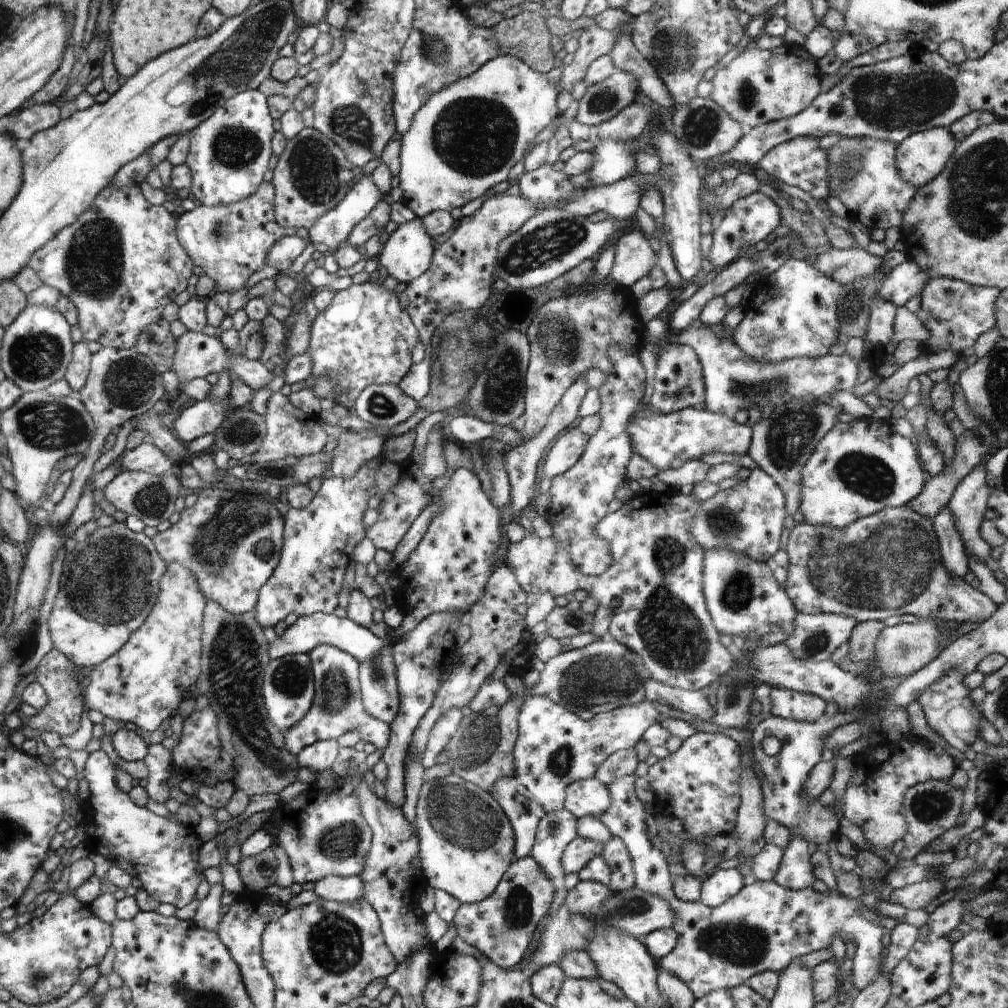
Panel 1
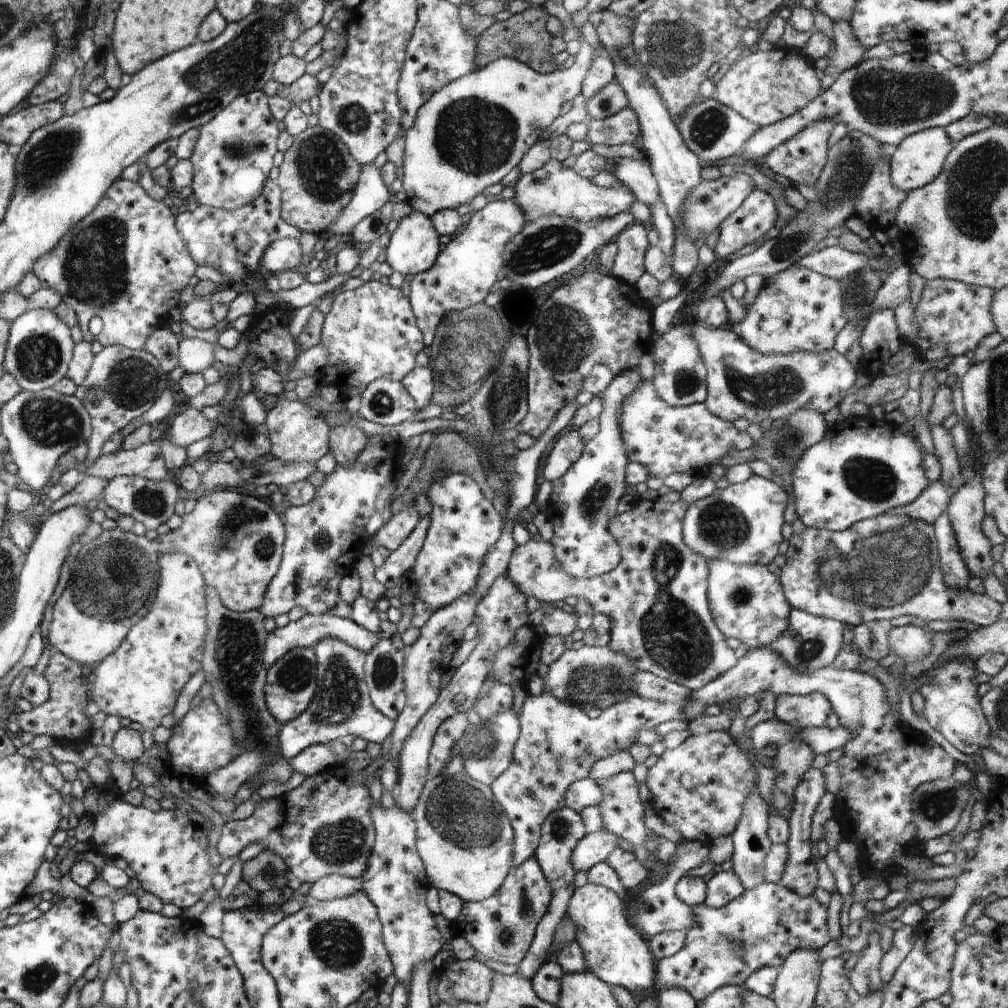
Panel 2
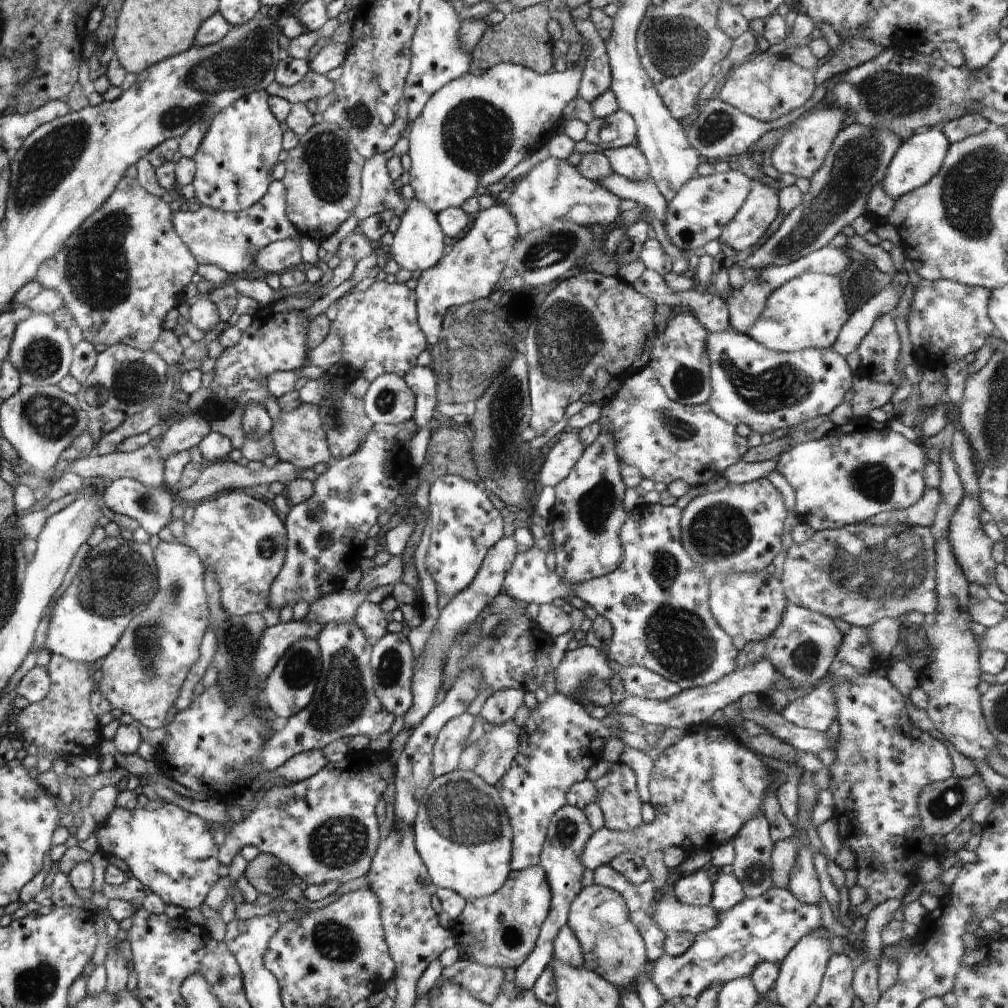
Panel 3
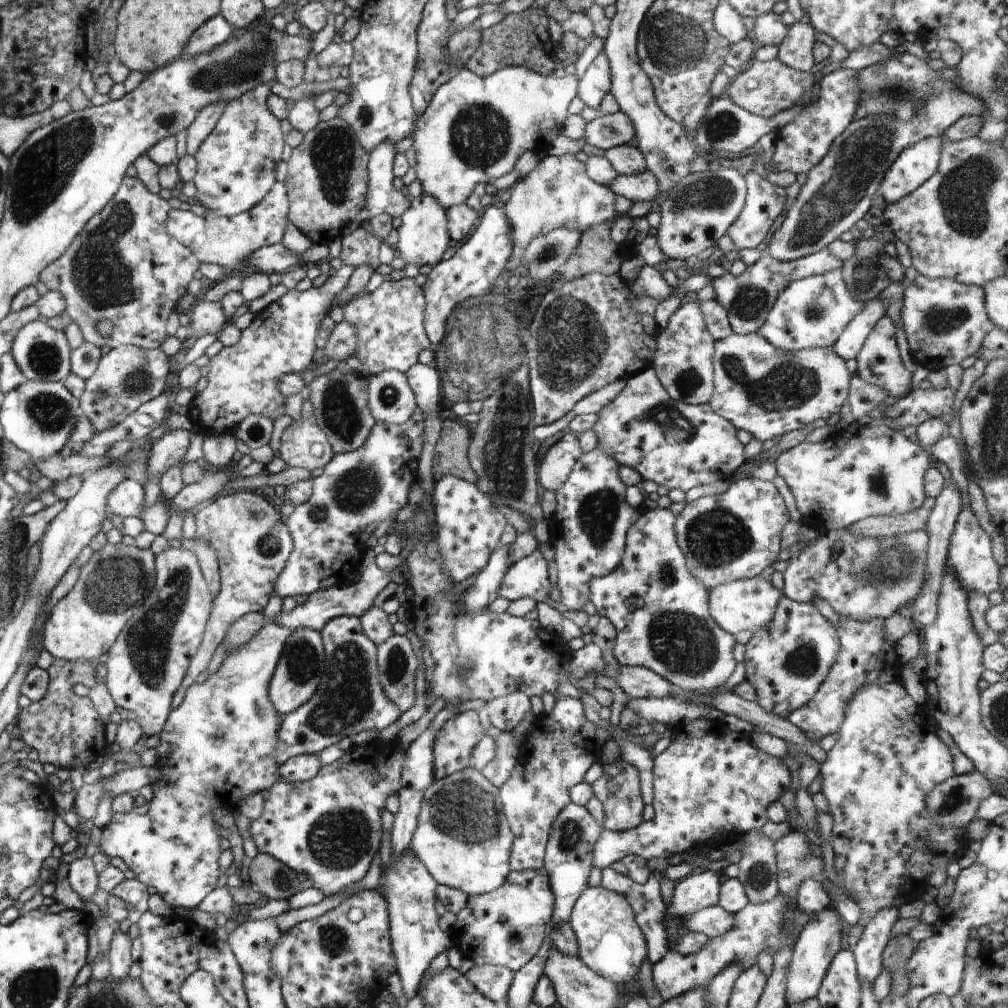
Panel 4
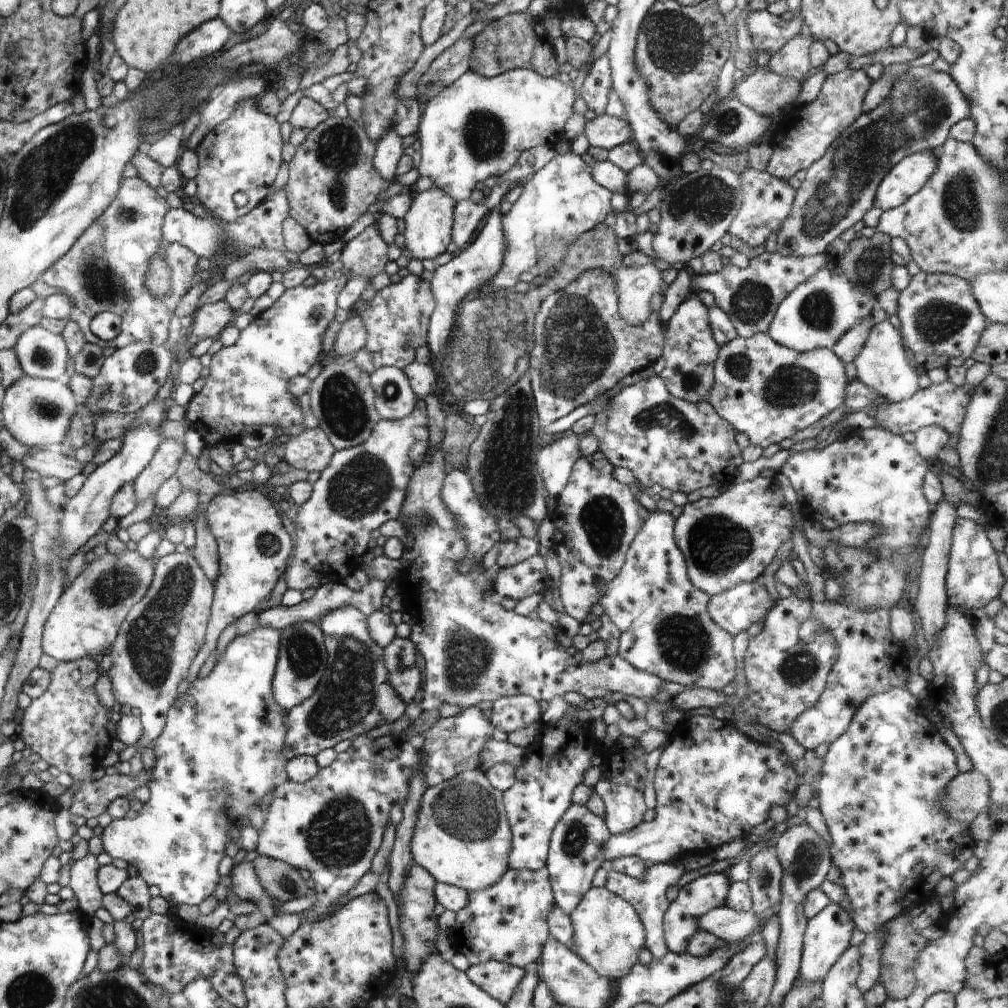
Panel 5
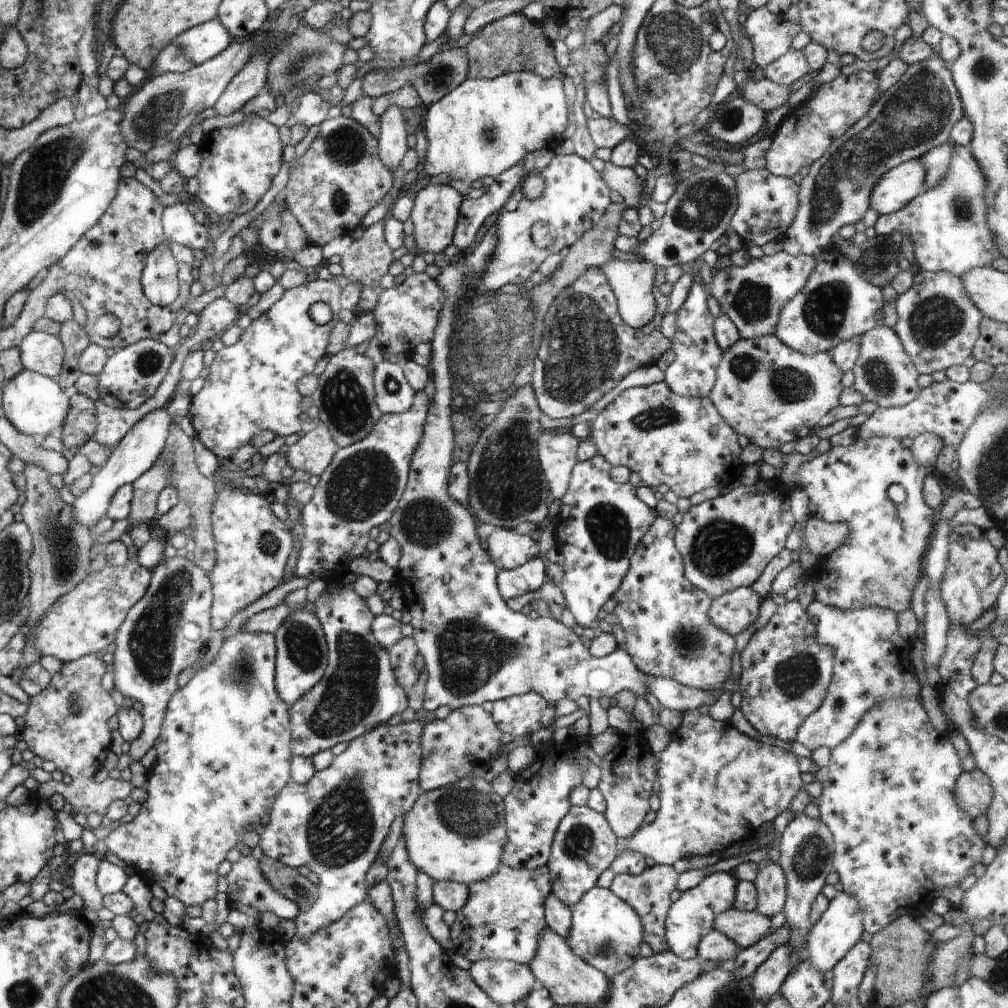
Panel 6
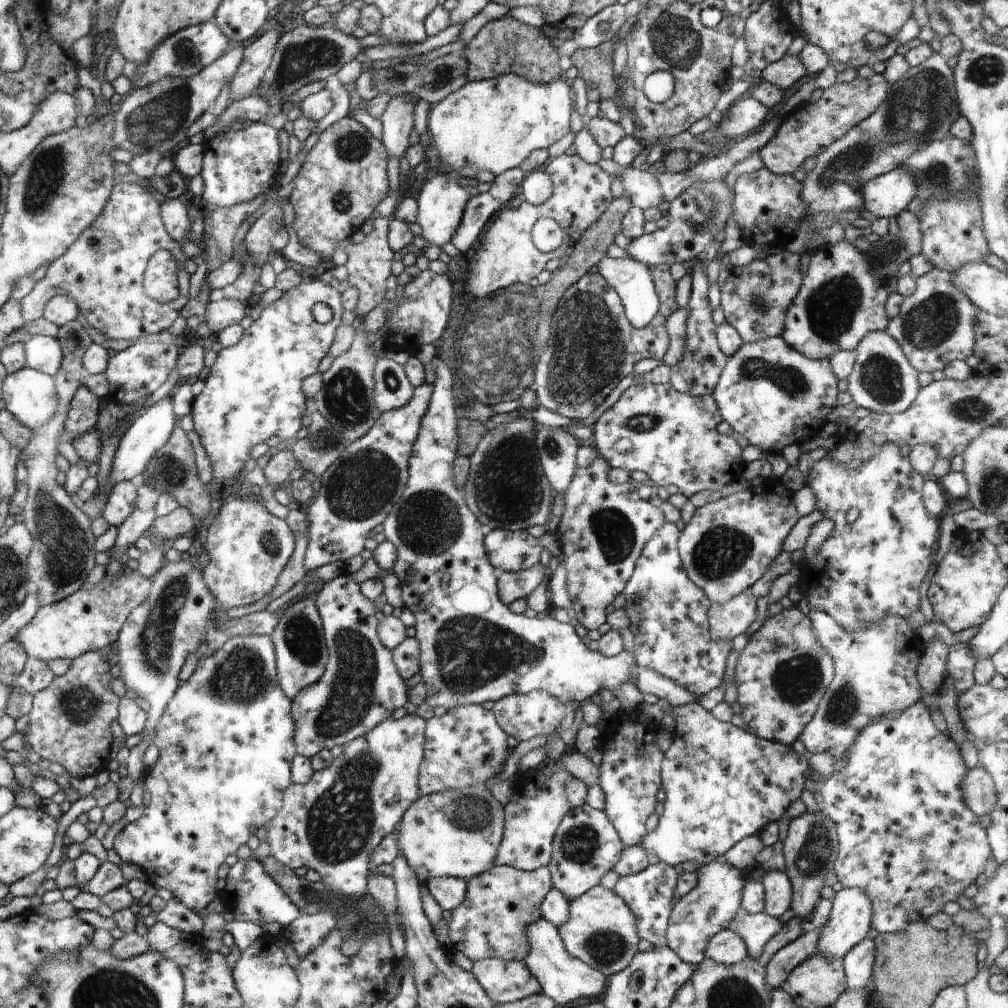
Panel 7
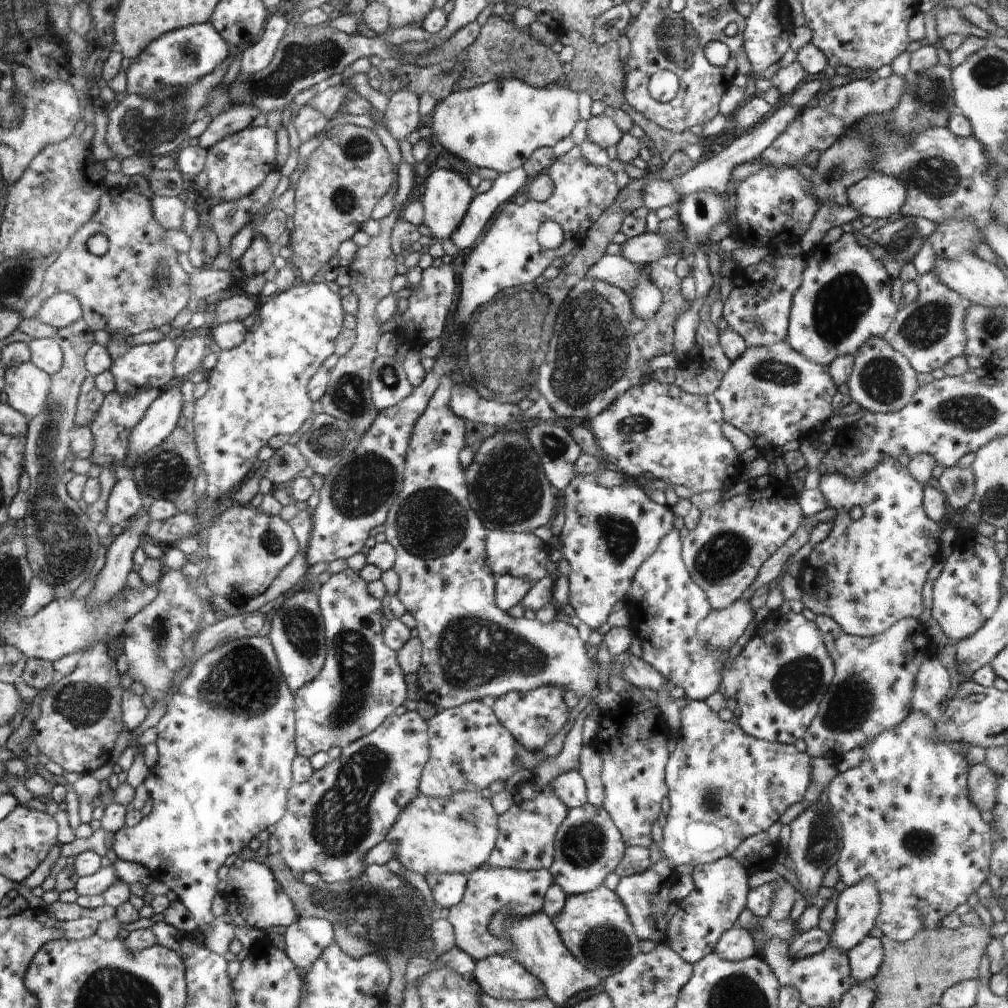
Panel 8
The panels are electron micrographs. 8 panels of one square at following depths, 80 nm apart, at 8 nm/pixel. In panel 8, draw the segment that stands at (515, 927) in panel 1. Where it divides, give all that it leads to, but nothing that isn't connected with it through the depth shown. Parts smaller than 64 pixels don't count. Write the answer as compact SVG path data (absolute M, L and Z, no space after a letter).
M486 863L480 866L480 868L473 870L467 875L467 885L460 902L449 908L447 919L453 924L455 945L460 950L466 952L466 954L469 954L475 961L492 955L508 955L510 952L509 943L505 939L494 936L489 931L489 924L493 914L497 913L500 909L506 909L509 916L525 917L526 915L542 911L546 891L552 883L552 874L546 869L523 871L522 869L494 868Z

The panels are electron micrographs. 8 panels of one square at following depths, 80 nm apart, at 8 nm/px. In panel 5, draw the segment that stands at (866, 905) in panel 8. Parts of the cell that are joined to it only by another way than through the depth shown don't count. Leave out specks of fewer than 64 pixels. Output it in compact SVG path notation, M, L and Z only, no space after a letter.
M831 902L816 916L807 920L807 927L803 938L803 949L799 966L799 976L805 983L822 981L828 974L832 965L842 956L842 953L850 946L852 934L856 926L853 917L840 903Z

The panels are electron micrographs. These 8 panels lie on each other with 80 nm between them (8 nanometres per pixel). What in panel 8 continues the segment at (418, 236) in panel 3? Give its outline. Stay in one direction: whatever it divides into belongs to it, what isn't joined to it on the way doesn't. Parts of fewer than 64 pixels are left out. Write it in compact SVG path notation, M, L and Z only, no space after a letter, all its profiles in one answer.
M436 169L426 178L426 189L421 203L424 207L424 222L432 231L432 236L444 240L458 228L464 218L472 199L476 196L468 180L459 176L452 169Z

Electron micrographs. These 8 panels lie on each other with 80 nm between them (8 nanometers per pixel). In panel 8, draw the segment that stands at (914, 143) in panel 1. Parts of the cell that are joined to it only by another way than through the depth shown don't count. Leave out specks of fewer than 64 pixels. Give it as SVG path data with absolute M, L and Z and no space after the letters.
M877 170L847 190L848 205L854 207L860 216L876 220L886 220L898 213L906 198L905 187L896 177Z

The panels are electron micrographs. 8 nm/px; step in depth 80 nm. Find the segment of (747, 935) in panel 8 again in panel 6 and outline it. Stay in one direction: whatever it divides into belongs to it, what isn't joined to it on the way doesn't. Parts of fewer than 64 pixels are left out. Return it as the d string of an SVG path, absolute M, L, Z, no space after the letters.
M710 931L700 939L697 954L700 960L712 961L715 963L731 961L742 950L737 942L728 938L723 932Z

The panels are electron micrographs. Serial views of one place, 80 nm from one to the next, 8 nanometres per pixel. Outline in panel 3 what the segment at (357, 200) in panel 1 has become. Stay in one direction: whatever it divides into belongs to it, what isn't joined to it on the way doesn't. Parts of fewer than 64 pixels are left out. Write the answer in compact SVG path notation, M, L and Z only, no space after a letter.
M376 153L366 160L361 173L361 198L355 209L359 222L385 210L396 212L395 216L401 217L406 210L405 198L394 189L387 162L384 153Z

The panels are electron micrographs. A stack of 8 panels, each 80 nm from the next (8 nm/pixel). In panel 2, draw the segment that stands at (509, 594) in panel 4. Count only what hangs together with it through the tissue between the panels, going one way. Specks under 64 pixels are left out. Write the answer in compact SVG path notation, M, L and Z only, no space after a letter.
M658 497L655 500L644 500L642 498L638 498L633 502L630 510L617 514L616 518L609 526L609 531L611 536L616 539L616 542L620 547L621 561L620 564L614 568L614 570L611 570L609 573L603 574L602 576L590 577L587 579L579 579L575 576L570 576L562 568L562 565L558 562L558 560L555 559L554 549L551 543L546 543L544 541L538 542L538 540L534 540L533 538L526 541L526 544L523 544L522 546L515 546L509 562L509 567L507 568L507 576L527 599L536 598L536 600L540 603L552 604L553 602L560 602L560 600L564 600L564 598L568 598L568 596L574 596L574 598L584 598L584 600L587 600L587 602L591 604L595 613L603 614L610 619L610 624L612 625L611 639L608 644L610 650L629 658L638 671L643 670L651 672L652 674L665 678L668 681L681 684L689 691L701 689L705 684L708 684L710 681L713 681L715 678L718 678L725 672L728 672L736 664L737 658L734 650L728 647L728 644L726 643L727 637L725 637L715 625L715 620L713 619L709 607L709 596L707 595L709 564L703 556L700 556L693 550L690 550L690 547L684 542L683 539L683 518L685 517L688 507L689 505L684 504L681 500L673 504L666 504Z

